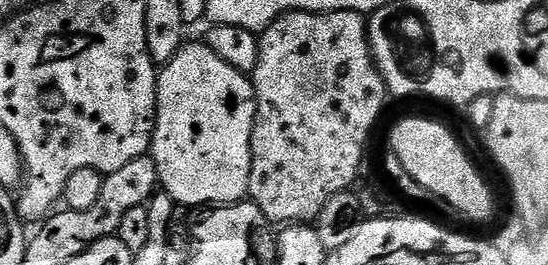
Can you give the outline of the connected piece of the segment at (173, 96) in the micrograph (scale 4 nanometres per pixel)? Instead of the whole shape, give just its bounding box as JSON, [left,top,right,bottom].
[152,41,256,209]

